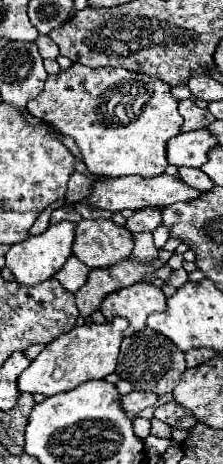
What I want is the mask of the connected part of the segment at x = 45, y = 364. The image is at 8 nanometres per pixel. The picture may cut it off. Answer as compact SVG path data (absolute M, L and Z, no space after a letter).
M115 317L106 324L88 322L82 326L74 326L66 334L60 334L56 340L46 344L46 348L20 374L20 378L18 378L20 392L54 396L54 394L72 390L82 382L88 382L94 378L106 378L116 368L118 348L120 348L120 342L124 338L123 333L128 325L129 322L126 318Z

